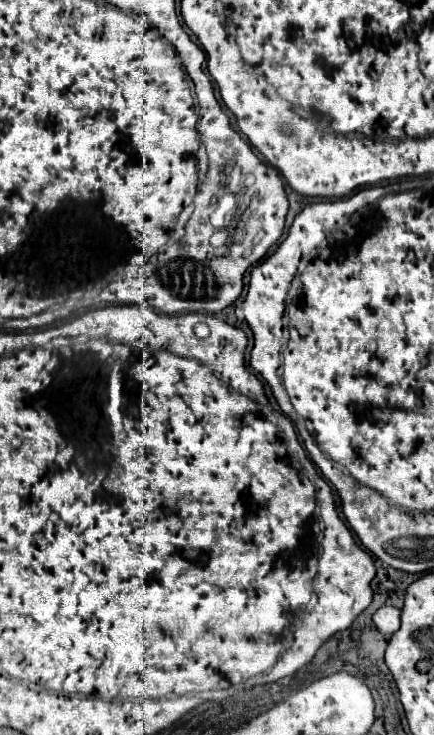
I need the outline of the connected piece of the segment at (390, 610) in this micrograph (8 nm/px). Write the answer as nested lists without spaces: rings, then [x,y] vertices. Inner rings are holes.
[[[384,605],[374,613],[374,623],[384,635],[392,635],[400,629],[400,609]]]

